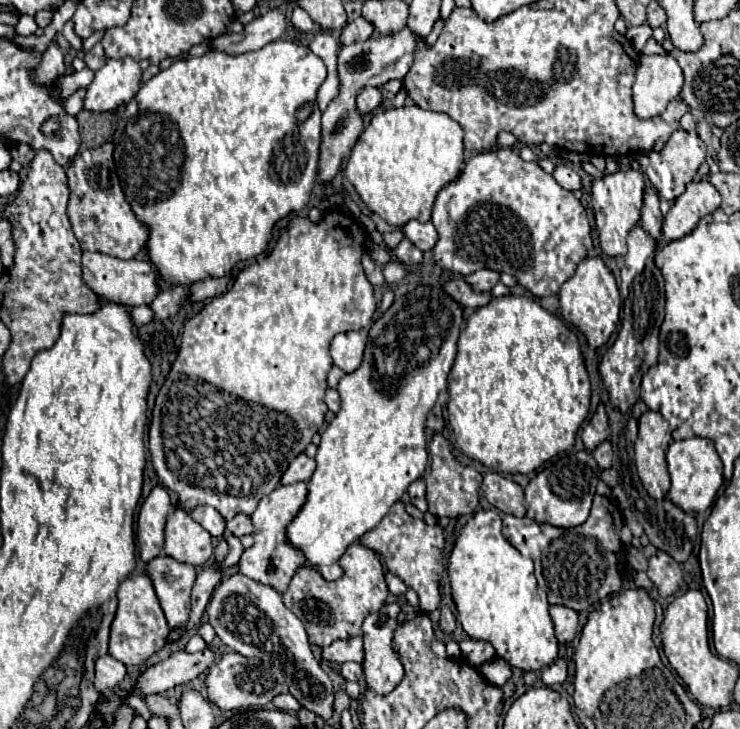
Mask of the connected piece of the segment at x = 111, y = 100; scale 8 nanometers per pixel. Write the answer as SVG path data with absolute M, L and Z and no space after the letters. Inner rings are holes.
M122 57L122 59L108 59L102 69L96 71L94 81L86 89L86 99L84 99L84 109L88 111L114 111L120 105L126 105L132 97L136 97L142 81L142 69L140 63L134 61L132 57Z

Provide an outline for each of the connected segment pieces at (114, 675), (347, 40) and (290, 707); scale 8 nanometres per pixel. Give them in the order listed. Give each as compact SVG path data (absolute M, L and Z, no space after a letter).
M104 655L96 661L96 677L94 677L94 687L100 693L108 693L112 691L126 675L126 667L124 663L116 661L110 655Z
M356 17L354 21L350 21L342 35L340 35L340 41L342 45L350 45L354 41L366 41L370 39L374 33L374 25L370 25L370 21L366 21L366 17Z
M290 693L288 695L278 695L274 701L272 701L274 705L276 705L276 709L282 709L282 711L290 711L290 713L298 713L300 711L300 701L296 701Z

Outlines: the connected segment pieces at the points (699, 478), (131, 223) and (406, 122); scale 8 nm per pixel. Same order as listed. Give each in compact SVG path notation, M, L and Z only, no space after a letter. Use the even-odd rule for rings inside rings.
M690 437L690 439L674 441L668 447L666 459L668 459L668 473L672 477L672 487L668 491L670 501L674 501L674 505L678 505L686 513L706 511L714 503L716 493L720 485L724 483L722 461L714 449L714 443L704 437Z
M112 143L82 151L66 169L70 187L68 217L82 251L98 251L120 259L132 259L148 245L150 229L142 221L138 221L136 213L126 201L126 195L122 193L112 151Z
M406 105L400 109L386 109L370 119L362 135L358 137L348 165L344 169L346 179L354 185L362 203L376 215L380 215L386 223L404 227L408 221L430 221L432 205L438 191L454 181L464 163L464 145L462 145L462 127L444 113L424 111L418 105Z

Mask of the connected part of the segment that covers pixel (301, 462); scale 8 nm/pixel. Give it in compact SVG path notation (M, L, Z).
M300 453L290 463L286 473L282 475L282 485L290 485L290 483L298 483L298 481L308 481L312 477L314 469L316 469L316 461L310 459L306 453Z

